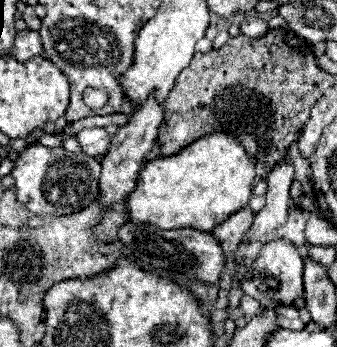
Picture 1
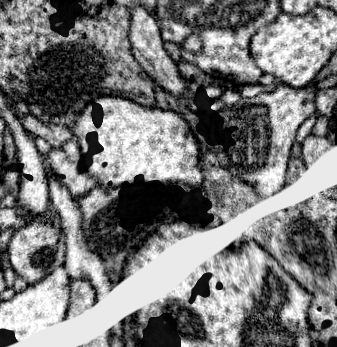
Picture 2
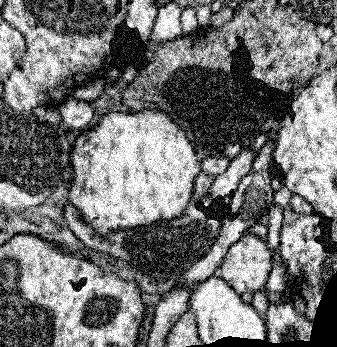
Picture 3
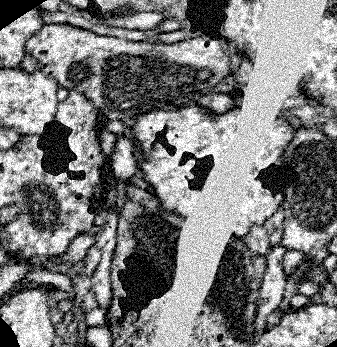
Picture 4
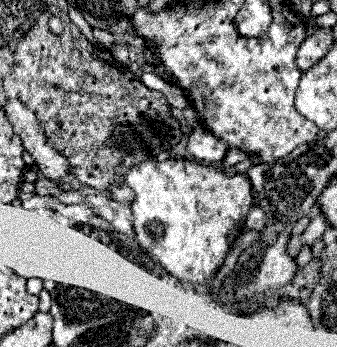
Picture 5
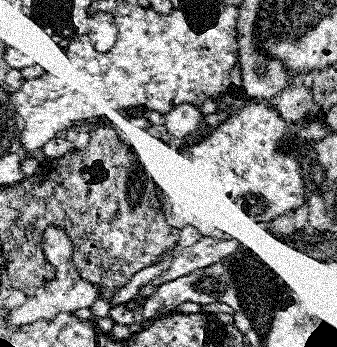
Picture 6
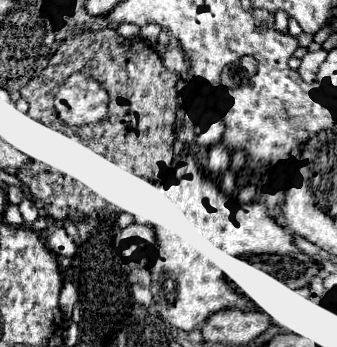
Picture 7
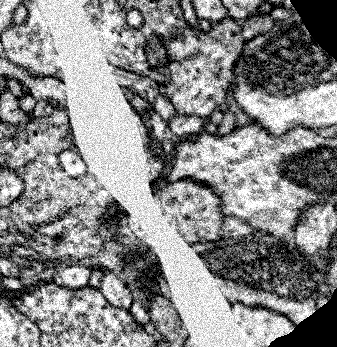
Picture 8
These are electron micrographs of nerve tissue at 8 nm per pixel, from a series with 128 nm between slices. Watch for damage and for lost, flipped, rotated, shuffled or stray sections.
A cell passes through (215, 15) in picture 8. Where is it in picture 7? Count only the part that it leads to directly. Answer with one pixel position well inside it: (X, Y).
(310, 65)

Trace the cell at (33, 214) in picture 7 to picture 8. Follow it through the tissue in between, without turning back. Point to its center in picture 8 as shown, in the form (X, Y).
(6, 267)

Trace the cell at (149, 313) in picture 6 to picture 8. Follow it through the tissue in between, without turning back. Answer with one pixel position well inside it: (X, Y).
(76, 276)

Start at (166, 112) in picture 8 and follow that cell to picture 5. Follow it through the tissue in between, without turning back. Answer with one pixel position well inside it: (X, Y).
(206, 148)

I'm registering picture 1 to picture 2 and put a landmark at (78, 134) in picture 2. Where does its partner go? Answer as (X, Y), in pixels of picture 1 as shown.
(241, 183)

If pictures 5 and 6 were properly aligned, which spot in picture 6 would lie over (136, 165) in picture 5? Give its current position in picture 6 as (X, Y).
(153, 219)

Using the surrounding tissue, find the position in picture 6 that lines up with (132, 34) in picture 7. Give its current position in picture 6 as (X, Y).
(50, 164)

